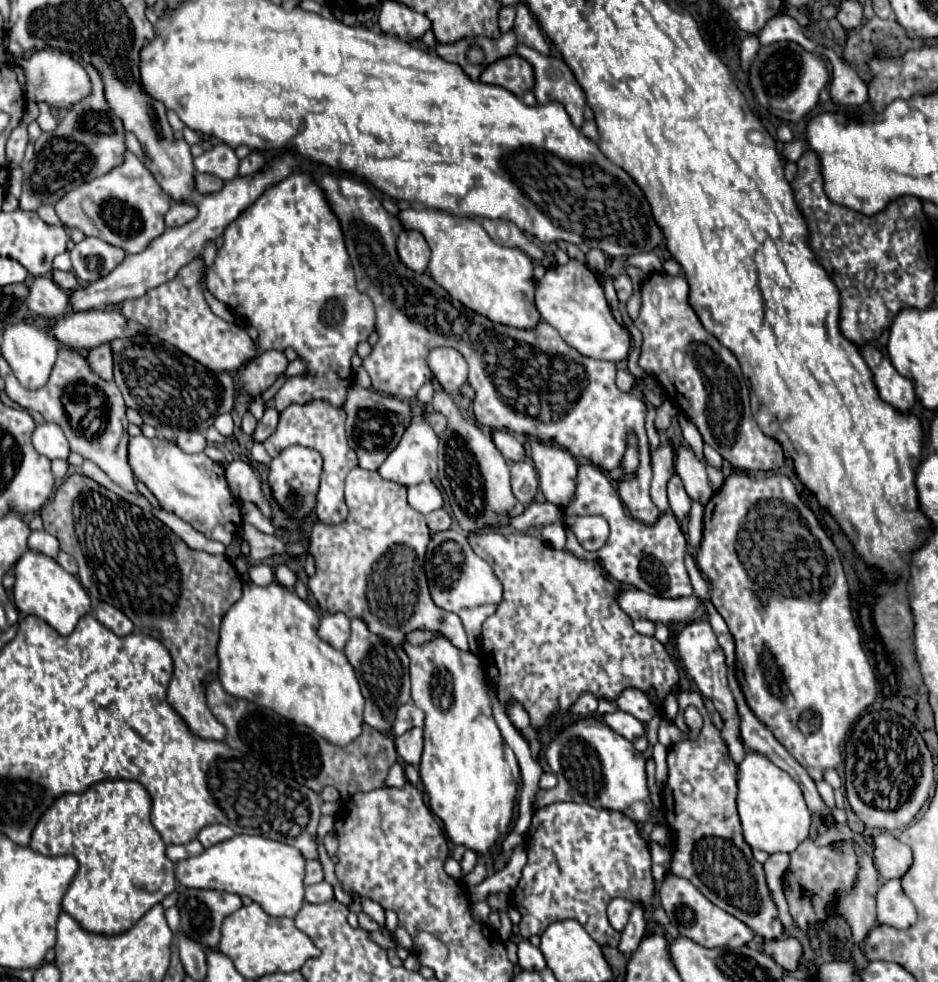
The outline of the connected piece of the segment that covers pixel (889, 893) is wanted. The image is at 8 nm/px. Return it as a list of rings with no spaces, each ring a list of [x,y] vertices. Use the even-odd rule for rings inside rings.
[[[891,879],[883,883],[883,887],[877,893],[877,919],[879,923],[907,929],[915,925],[917,911],[915,905],[905,897],[905,891],[901,889],[899,879]]]

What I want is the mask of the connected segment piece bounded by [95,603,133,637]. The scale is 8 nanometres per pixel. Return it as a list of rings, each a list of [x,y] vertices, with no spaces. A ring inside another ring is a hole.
[[[99,603],[97,609],[95,609],[95,617],[105,627],[109,627],[113,633],[117,633],[121,637],[129,635],[133,631],[133,623],[129,621],[129,617],[123,611],[119,611],[113,605],[109,605],[109,603]]]

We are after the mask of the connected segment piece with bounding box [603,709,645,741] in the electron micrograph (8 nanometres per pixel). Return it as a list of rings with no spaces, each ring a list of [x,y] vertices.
[[[615,711],[615,713],[607,713],[603,717],[605,725],[609,725],[615,733],[619,733],[621,737],[625,737],[627,741],[635,741],[637,737],[643,737],[645,735],[645,729],[643,729],[643,723],[637,721],[633,715],[625,713],[625,711]]]

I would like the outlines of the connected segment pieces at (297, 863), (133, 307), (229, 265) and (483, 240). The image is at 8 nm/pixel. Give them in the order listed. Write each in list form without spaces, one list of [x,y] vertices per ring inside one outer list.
[[[235,835],[229,841],[221,841],[209,849],[205,849],[197,857],[187,857],[175,865],[175,877],[183,887],[193,889],[217,889],[217,891],[229,891],[237,895],[247,895],[255,903],[263,907],[263,911],[271,917],[295,917],[303,905],[303,879],[305,879],[305,859],[299,849],[293,849],[287,843],[265,839],[259,835]]]
[[[193,259],[179,271],[175,281],[149,289],[143,297],[123,301],[121,313],[127,319],[145,325],[153,335],[157,335],[163,341],[169,341],[173,347],[181,349],[181,353],[193,357],[207,369],[235,373],[257,355],[257,347],[245,329],[241,329],[235,323],[227,323],[215,313],[211,313],[203,295],[201,285],[203,275],[205,275],[203,261]]]
[[[291,173],[289,177],[281,179],[277,185],[265,189],[265,193],[253,205],[249,205],[233,223],[229,223],[225,233],[223,233],[223,245],[217,253],[217,259],[207,269],[207,289],[209,289],[209,293],[215,299],[223,301],[233,313],[239,313],[241,317],[245,317],[259,331],[259,349],[283,351],[287,347],[293,347],[297,351],[297,355],[307,361],[307,373],[301,375],[301,377],[287,379],[285,385],[277,391],[277,395],[275,395],[275,409],[277,411],[283,411],[291,403],[309,403],[313,399],[325,399],[325,401],[333,403],[335,407],[341,407],[345,403],[345,393],[347,393],[347,387],[351,383],[351,357],[355,355],[355,349],[357,349],[359,341],[365,341],[371,335],[373,327],[375,327],[373,301],[365,293],[357,291],[355,273],[353,273],[353,267],[351,267],[349,261],[351,259],[349,259],[349,253],[347,253],[347,247],[345,247],[345,237],[341,233],[341,225],[337,221],[337,215],[329,209],[329,201],[325,201],[325,193],[321,193],[321,189],[317,189],[317,183],[313,181],[313,177],[309,173]]]
[[[405,209],[399,213],[399,219],[405,229],[423,233],[431,247],[431,277],[467,309],[489,317],[493,323],[517,329],[533,329],[541,321],[535,307],[533,263],[521,249],[497,245],[483,225],[471,217],[455,217],[437,209]]]

